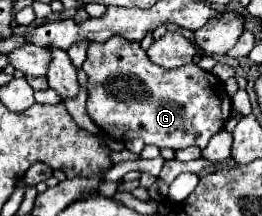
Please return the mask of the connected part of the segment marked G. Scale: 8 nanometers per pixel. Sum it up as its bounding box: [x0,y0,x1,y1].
[83,36,231,148]

